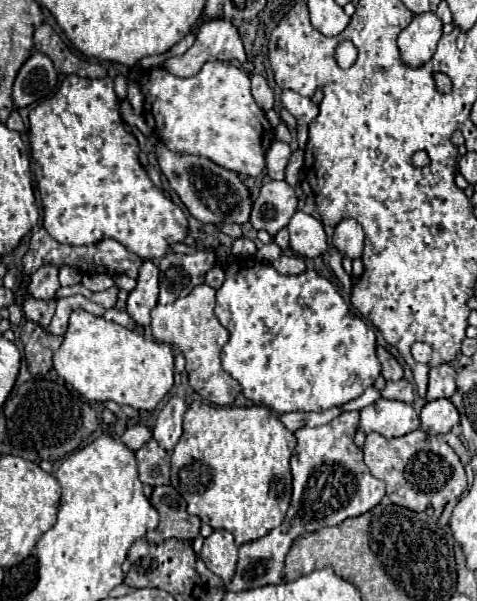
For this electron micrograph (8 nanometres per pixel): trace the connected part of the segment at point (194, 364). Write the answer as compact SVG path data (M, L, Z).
M198 285L192 289L192 293L176 299L174 303L156 305L152 309L150 329L156 341L174 345L176 349L182 351L192 389L202 399L222 407L222 405L230 405L238 397L242 387L220 365L220 349L228 341L228 333L226 329L222 329L220 321L214 315L214 303L216 303L216 289L208 285Z

